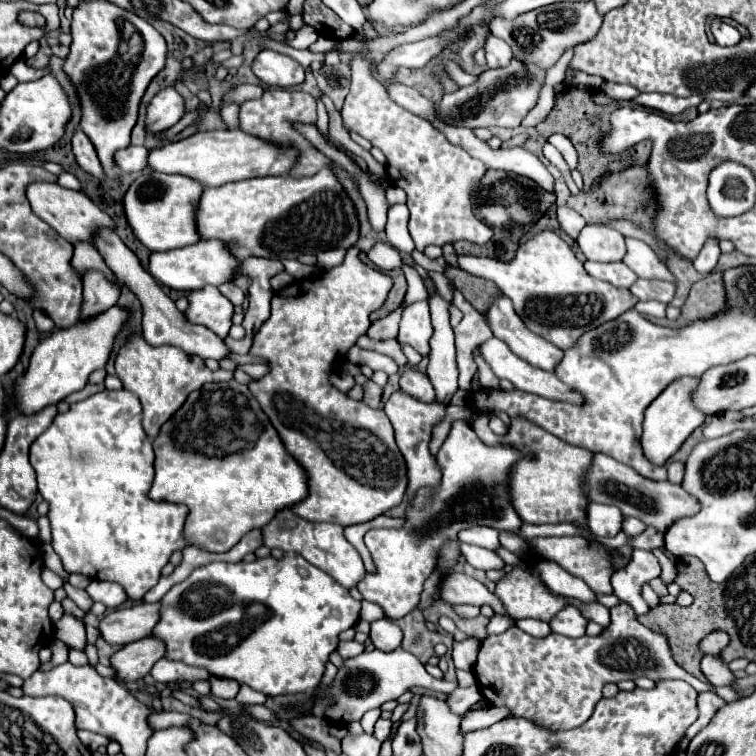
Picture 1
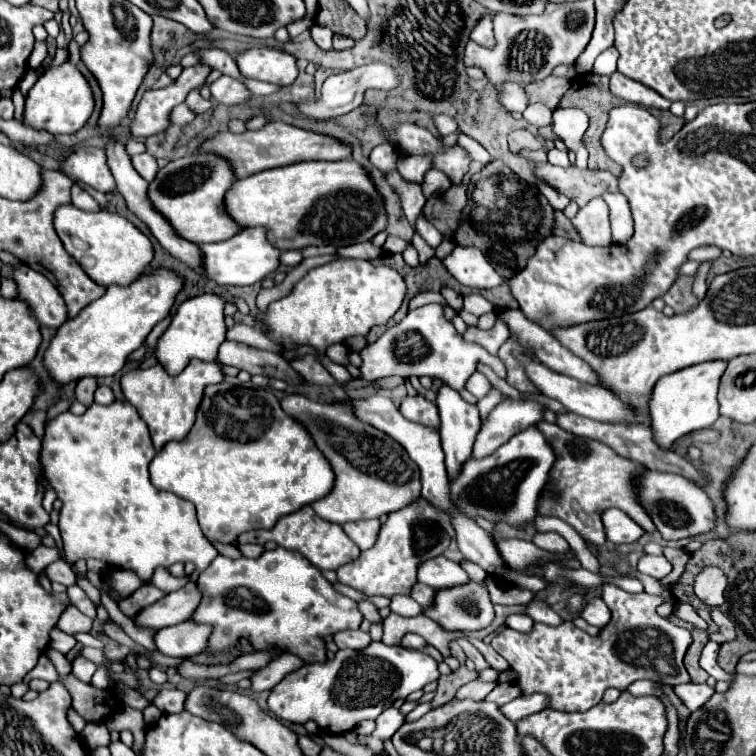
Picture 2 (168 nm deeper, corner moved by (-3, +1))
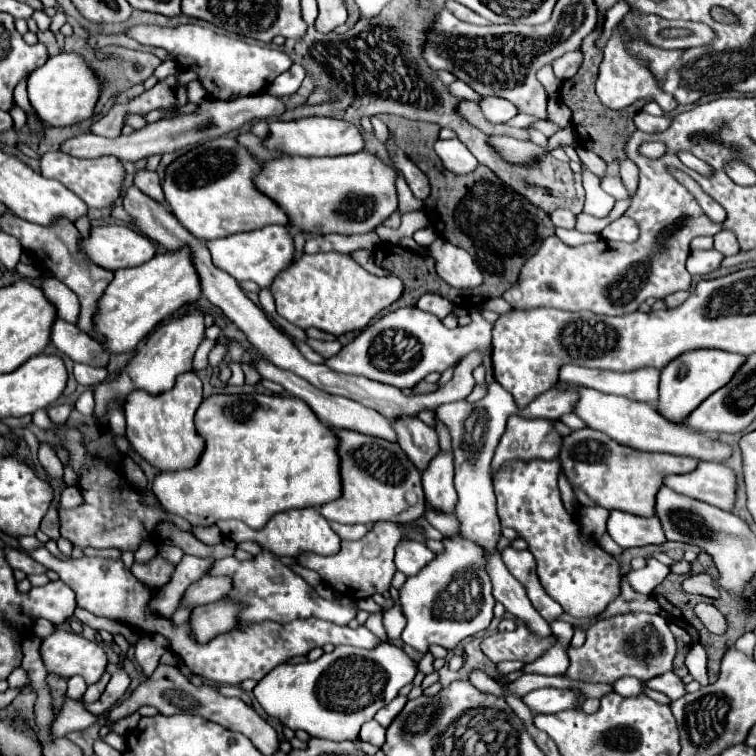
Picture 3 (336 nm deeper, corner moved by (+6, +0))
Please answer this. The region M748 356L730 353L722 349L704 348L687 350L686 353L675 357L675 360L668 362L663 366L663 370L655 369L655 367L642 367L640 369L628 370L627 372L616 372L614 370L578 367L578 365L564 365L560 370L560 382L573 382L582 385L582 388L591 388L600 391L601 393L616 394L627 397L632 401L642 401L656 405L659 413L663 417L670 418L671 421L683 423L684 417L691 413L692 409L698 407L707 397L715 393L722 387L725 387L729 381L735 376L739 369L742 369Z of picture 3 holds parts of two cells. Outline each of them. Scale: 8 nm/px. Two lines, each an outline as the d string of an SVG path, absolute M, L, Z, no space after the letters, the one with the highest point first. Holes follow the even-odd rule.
M704 348L687 350L686 353L675 357L675 360L663 366L659 383L659 398L656 408L663 417L671 421L683 423L684 417L691 413L692 409L698 407L707 397L725 387L735 376L739 369L742 369L748 356L730 353L722 349Z
M564 365L560 370L560 382L573 382L582 388L591 388L601 393L616 394L632 401L657 404L661 370L642 367L616 372L614 370Z

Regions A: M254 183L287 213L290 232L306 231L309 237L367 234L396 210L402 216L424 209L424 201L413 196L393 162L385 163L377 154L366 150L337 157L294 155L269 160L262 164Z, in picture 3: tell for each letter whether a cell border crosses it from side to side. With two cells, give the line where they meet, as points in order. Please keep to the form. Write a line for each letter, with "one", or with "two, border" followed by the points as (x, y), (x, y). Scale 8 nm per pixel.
A: two, border (400, 176), (395, 182), (398, 209)

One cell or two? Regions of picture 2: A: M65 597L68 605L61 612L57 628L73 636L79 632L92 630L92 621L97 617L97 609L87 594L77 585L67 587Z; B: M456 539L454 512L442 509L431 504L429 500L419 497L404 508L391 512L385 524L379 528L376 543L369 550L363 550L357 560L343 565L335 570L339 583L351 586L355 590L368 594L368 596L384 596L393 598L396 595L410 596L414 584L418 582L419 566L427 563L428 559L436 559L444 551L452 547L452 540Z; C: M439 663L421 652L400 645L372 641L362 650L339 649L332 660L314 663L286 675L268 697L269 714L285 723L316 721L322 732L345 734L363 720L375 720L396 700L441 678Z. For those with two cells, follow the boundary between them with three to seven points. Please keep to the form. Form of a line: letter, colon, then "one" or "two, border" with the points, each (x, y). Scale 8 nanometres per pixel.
A: two, border (68, 603), (70, 602), (92, 620)
B: one
C: one

